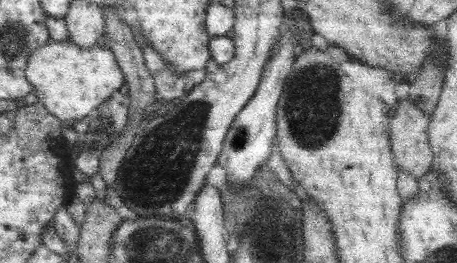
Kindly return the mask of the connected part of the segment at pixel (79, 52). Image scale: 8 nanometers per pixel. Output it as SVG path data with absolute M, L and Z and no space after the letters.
M46 17L46 29L50 33L50 43L42 45L28 59L28 65L24 69L26 83L32 87L32 93L36 95L38 103L42 103L46 113L54 115L64 125L78 123L124 85L122 71L110 49L80 49L72 41L68 41L68 29L64 21Z

